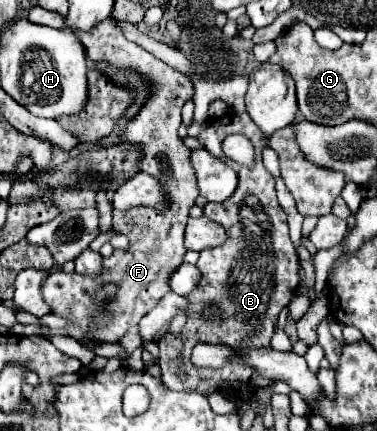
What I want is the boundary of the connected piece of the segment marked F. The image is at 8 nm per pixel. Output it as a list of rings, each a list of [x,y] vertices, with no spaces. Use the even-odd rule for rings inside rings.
[[[112,18],[96,24],[88,34],[82,34],[80,40],[92,62],[106,62],[118,70],[132,70],[140,74],[142,80],[148,84],[150,96],[138,110],[138,114],[126,122],[120,144],[132,144],[140,148],[142,156],[138,158],[138,168],[158,178],[162,182],[162,188],[166,190],[166,198],[170,198],[170,206],[166,210],[154,210],[146,206],[114,210],[112,228],[120,234],[128,234],[130,246],[128,250],[114,250],[114,254],[110,258],[104,258],[102,262],[102,286],[118,286],[116,294],[104,304],[96,304],[92,300],[94,292],[98,290],[98,280],[90,276],[86,278],[76,272],[66,274],[52,268],[50,274],[44,278],[42,296],[51,312],[69,322],[69,336],[76,338],[84,348],[92,348],[98,344],[120,342],[120,338],[130,328],[134,328],[140,318],[164,298],[166,292],[170,292],[170,274],[182,264],[186,254],[184,228],[188,220],[188,210],[198,198],[198,188],[194,184],[194,172],[188,162],[190,150],[182,144],[178,136],[178,128],[182,124],[182,104],[194,96],[192,82],[184,74],[172,70],[170,66],[148,54],[142,46],[126,40],[124,32]]]

